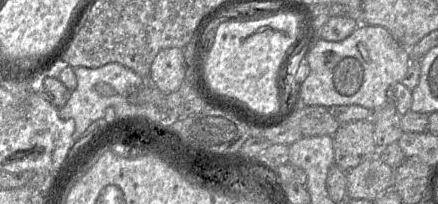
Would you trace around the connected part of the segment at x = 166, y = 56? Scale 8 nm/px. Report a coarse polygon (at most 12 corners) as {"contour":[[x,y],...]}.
{"contour":[[182,48],[158,52],[149,72],[161,92],[185,83]]}

